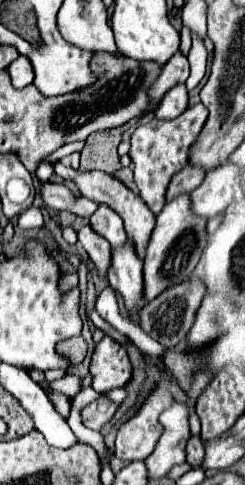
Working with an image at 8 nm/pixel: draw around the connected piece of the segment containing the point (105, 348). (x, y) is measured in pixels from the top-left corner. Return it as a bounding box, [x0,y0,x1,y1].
[90,337,132,395]

